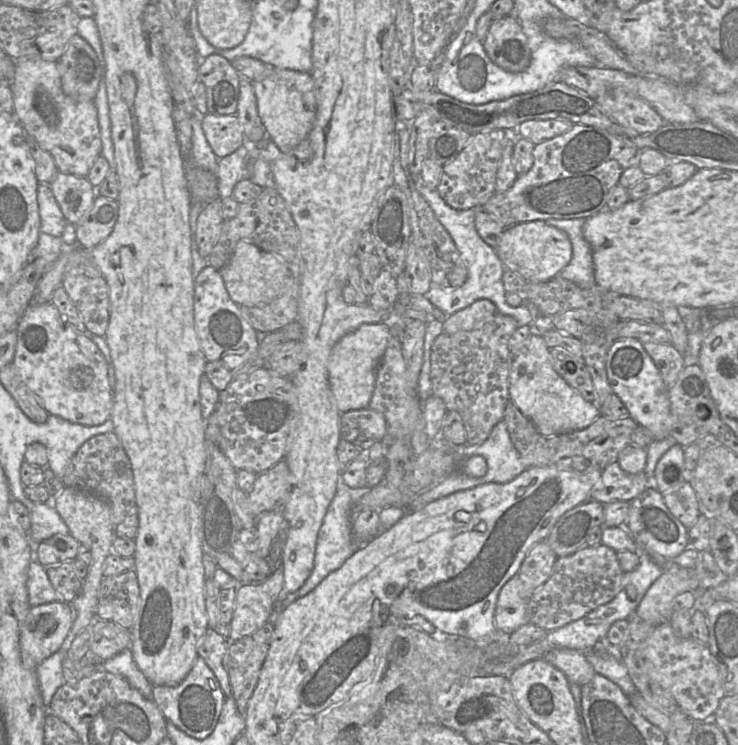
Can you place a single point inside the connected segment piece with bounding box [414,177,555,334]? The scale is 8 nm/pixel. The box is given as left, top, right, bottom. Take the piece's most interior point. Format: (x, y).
(485, 270)

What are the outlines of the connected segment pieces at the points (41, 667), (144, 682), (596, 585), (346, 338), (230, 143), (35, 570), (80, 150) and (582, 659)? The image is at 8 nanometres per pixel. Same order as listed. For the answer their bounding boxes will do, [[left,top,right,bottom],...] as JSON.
[[36,640,67,707],[101,649,153,699],[527,543,623,631],[327,323,390,413],[202,113,246,158],[26,559,61,607],[10,57,102,177],[543,648,596,686]]

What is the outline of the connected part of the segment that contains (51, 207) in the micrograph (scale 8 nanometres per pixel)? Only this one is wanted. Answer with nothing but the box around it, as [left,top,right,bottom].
[37,182,67,237]

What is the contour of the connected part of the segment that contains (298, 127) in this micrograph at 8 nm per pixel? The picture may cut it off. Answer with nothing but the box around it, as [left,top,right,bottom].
[253,68,317,153]

